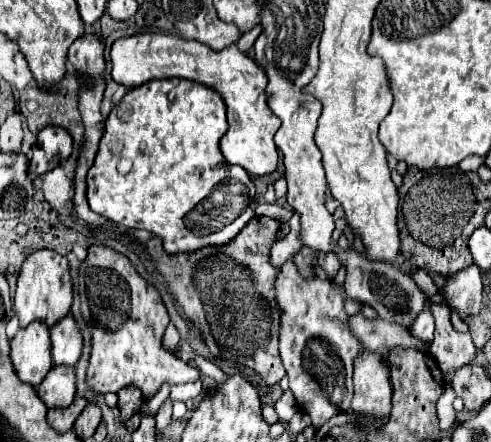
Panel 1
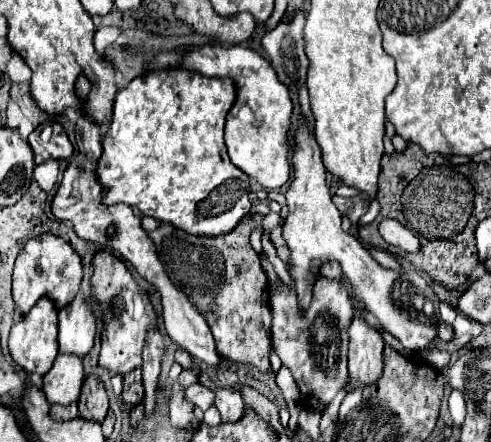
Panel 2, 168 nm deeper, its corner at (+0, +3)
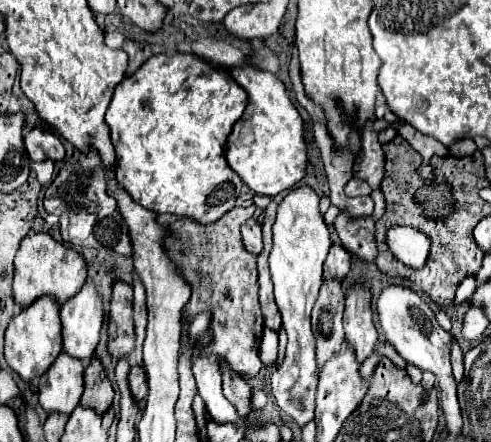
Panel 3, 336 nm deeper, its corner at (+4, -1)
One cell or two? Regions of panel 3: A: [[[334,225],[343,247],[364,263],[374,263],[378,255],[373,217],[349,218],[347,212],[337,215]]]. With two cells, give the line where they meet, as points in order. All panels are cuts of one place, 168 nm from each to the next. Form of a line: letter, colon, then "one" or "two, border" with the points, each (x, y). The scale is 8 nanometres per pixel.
A: one

